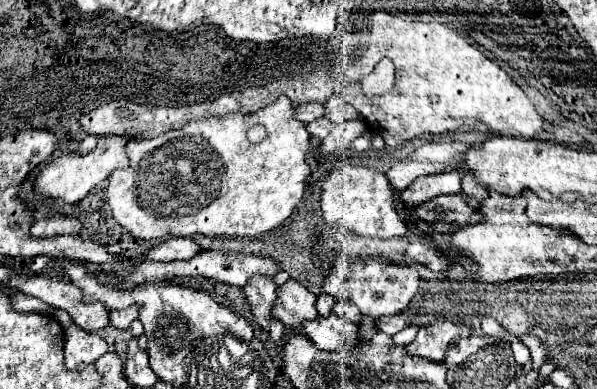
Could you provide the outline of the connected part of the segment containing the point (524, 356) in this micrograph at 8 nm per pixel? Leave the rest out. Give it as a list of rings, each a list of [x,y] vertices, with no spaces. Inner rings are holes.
[[[512,340],[512,352],[514,352],[514,360],[520,364],[520,366],[524,366],[526,362],[530,362],[532,360],[532,356],[530,356],[530,350],[520,342],[520,340]]]

